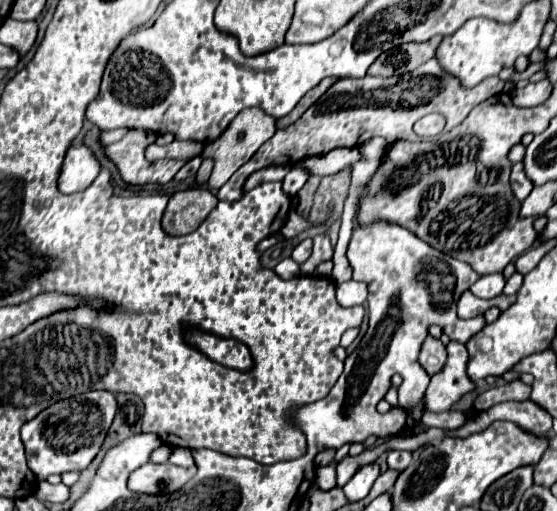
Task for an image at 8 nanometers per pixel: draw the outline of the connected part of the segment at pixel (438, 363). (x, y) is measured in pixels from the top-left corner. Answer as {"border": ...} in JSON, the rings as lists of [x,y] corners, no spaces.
{"border":[[[427,334],[427,340],[423,340],[421,352],[419,352],[419,362],[421,362],[421,366],[423,366],[429,374],[435,374],[435,372],[439,372],[439,370],[443,368],[445,356],[447,356],[447,354],[445,354],[445,344],[443,344],[439,338]]]}

